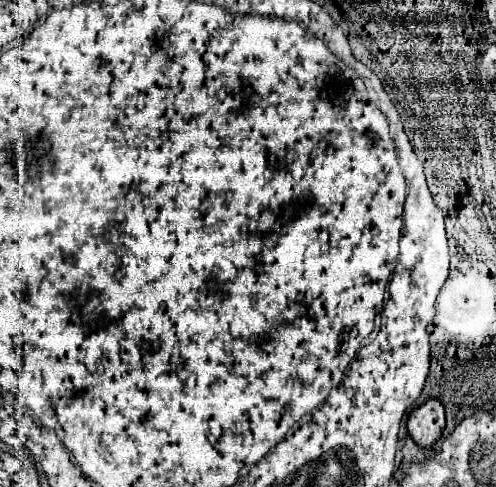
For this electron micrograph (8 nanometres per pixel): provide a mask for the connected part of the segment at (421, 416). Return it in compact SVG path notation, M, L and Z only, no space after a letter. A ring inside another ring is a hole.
M427 400L415 408L407 420L411 440L421 448L433 448L445 430L445 412L439 400Z

